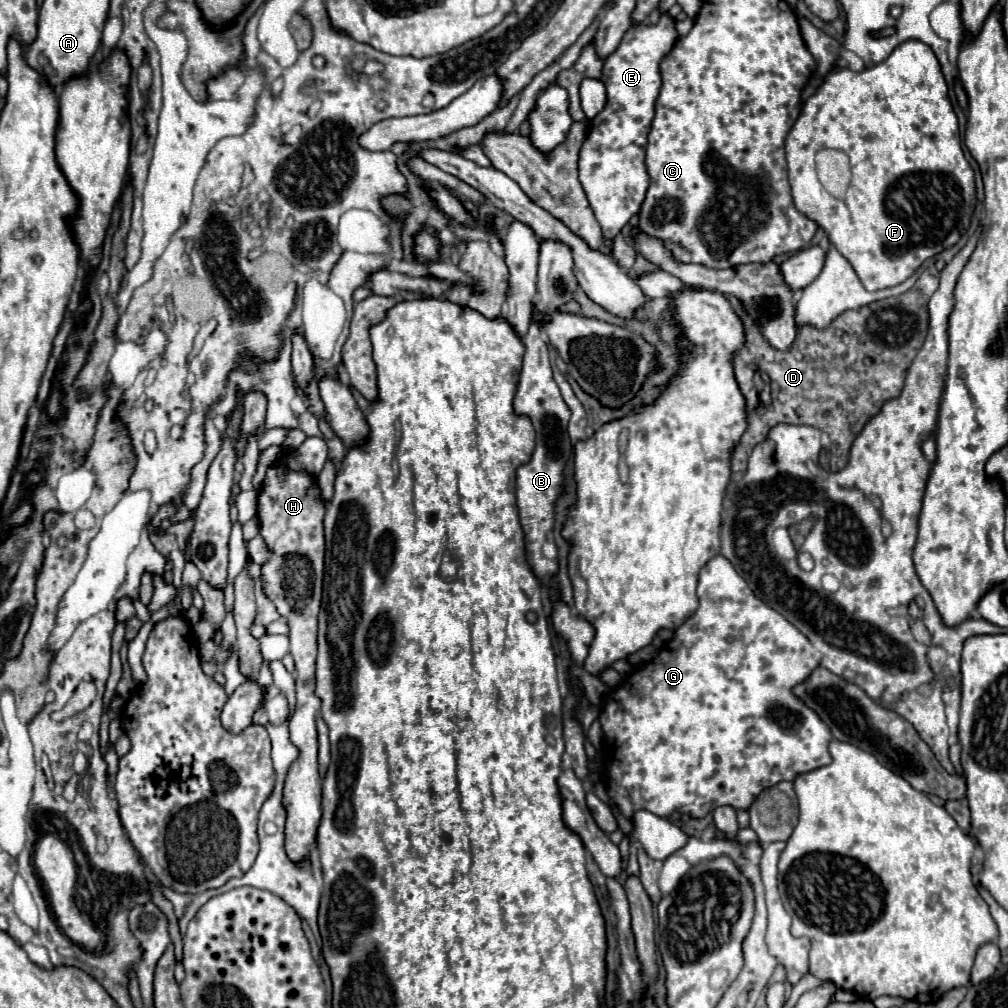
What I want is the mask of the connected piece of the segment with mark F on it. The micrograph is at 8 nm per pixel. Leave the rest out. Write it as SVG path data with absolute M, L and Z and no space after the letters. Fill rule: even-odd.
M908 40L904 44L900 44L884 62L868 66L860 72L852 72L850 68L834 68L832 72L828 72L824 76L824 82L818 86L816 94L810 96L806 100L806 106L800 114L800 118L796 120L794 128L790 130L788 138L786 138L786 160L788 160L788 178L790 178L790 186L792 186L792 198L796 208L808 216L810 220L816 222L818 228L822 228L828 236L828 240L836 246L836 250L852 264L852 268L856 270L860 282L864 284L866 290L876 292L882 288L890 288L890 286L898 286L902 284L906 278L910 278L924 260L940 254L942 250L954 246L966 232L968 232L968 222L974 214L974 202L976 200L976 180L974 180L974 170L970 166L970 162L964 156L962 144L960 144L960 128L958 128L958 116L954 112L952 100L948 96L948 84L944 80L940 62L936 60L936 54L932 52L932 48L928 48L928 44L920 42L920 40ZM824 148L834 148L840 152L846 152L850 158L850 166L852 166L852 182L848 186L848 198L846 200L838 200L834 198L830 192L824 190L824 186L820 184L818 176L816 176L816 152L824 150Z

